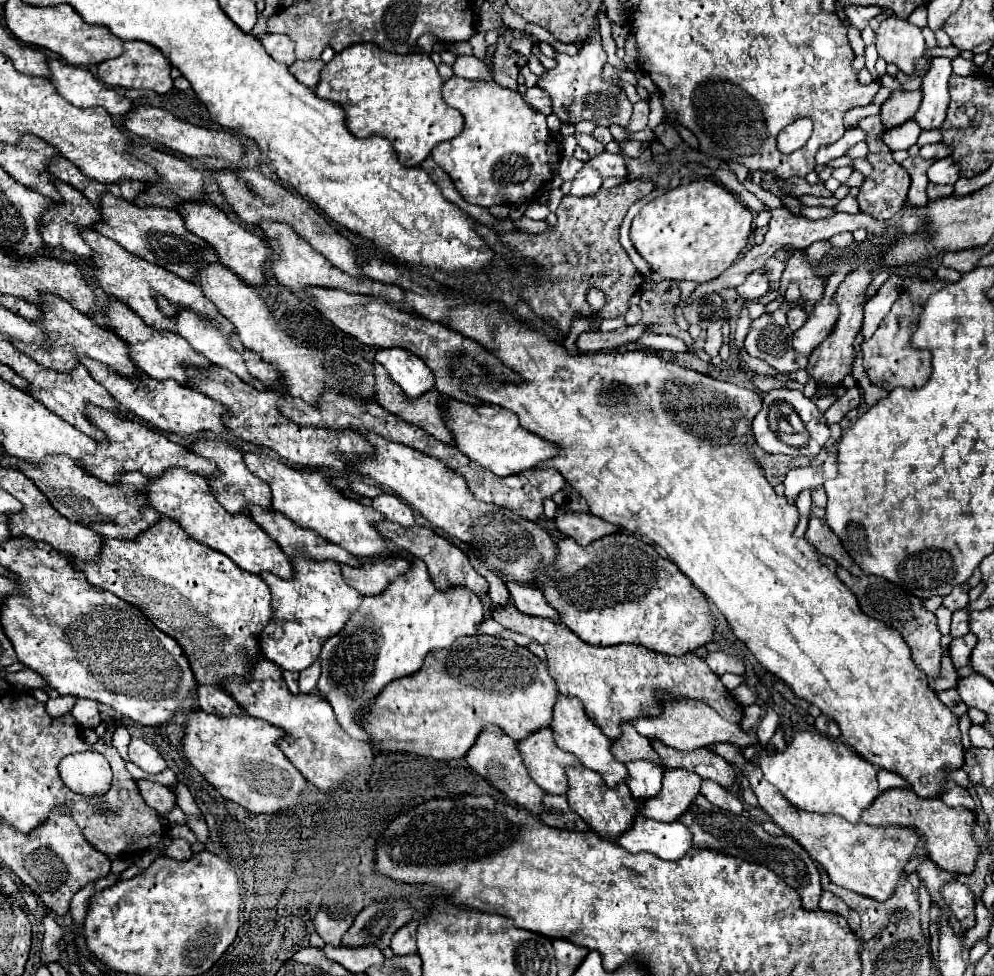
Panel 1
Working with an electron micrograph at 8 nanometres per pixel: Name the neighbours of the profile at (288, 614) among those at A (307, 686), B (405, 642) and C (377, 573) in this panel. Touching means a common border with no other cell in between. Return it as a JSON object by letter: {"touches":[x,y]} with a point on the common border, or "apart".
{"A":{"touches":[308,665]},"B":{"touches":[342,627]},"C":{"touches":[349,583]}}

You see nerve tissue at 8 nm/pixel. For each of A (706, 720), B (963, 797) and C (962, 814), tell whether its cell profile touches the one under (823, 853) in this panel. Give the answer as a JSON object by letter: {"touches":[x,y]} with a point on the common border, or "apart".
{"A":{"touches":[727,743]},"B":"apart","C":{"touches":[895,824]}}

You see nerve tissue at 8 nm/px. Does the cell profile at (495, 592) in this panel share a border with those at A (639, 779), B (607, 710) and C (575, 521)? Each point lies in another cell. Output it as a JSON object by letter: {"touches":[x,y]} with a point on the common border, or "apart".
{"A":"apart","B":{"touches":[503,605]},"C":"apart"}

